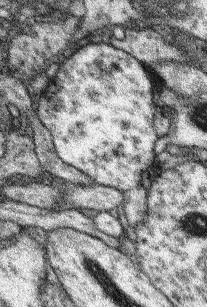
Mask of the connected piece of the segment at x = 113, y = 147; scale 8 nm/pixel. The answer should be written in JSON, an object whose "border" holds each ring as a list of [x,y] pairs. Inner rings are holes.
{"border":[[[91,42],[85,45],[81,45],[78,49],[73,51],[67,58],[59,59],[59,68],[55,77],[52,78],[46,89],[40,96],[34,98],[33,109],[37,112],[37,118],[39,125],[42,125],[49,131],[52,138],[52,143],[57,156],[69,166],[77,168],[94,180],[95,183],[101,184],[106,187],[116,188],[117,190],[129,190],[135,188],[141,184],[141,172],[145,168],[151,166],[153,162],[153,144],[156,144],[157,133],[153,126],[153,112],[155,112],[155,106],[153,106],[153,100],[151,100],[151,88],[153,88],[153,82],[147,74],[147,70],[141,66],[141,61],[130,55],[130,53],[123,52],[122,49],[113,48],[108,42],[101,44],[101,42]]]}

